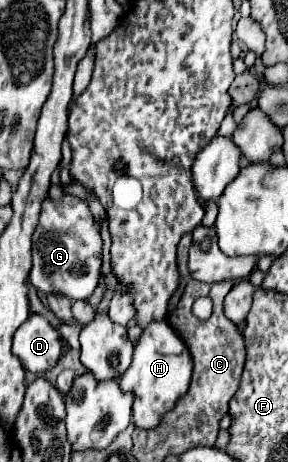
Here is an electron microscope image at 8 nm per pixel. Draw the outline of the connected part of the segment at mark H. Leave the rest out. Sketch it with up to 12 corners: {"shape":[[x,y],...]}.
{"shape":[[150,323],[120,389],[138,429],[186,395],[192,359],[170,325]]}

